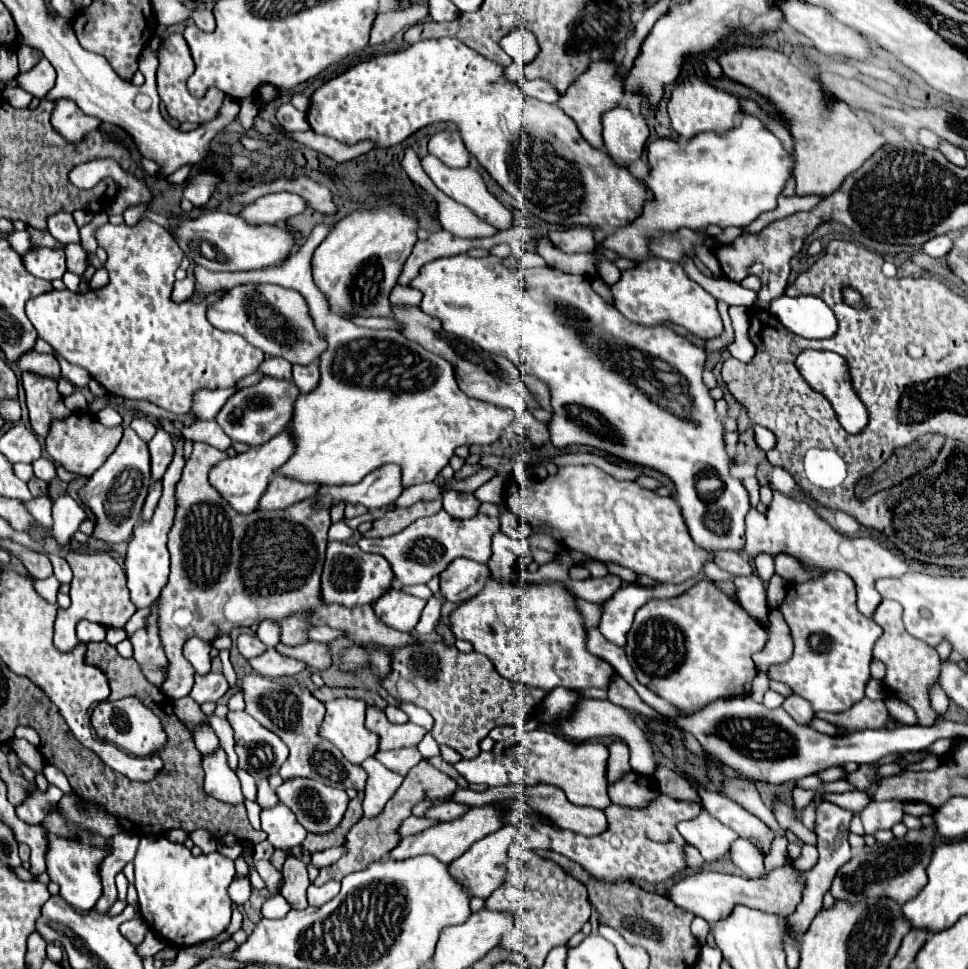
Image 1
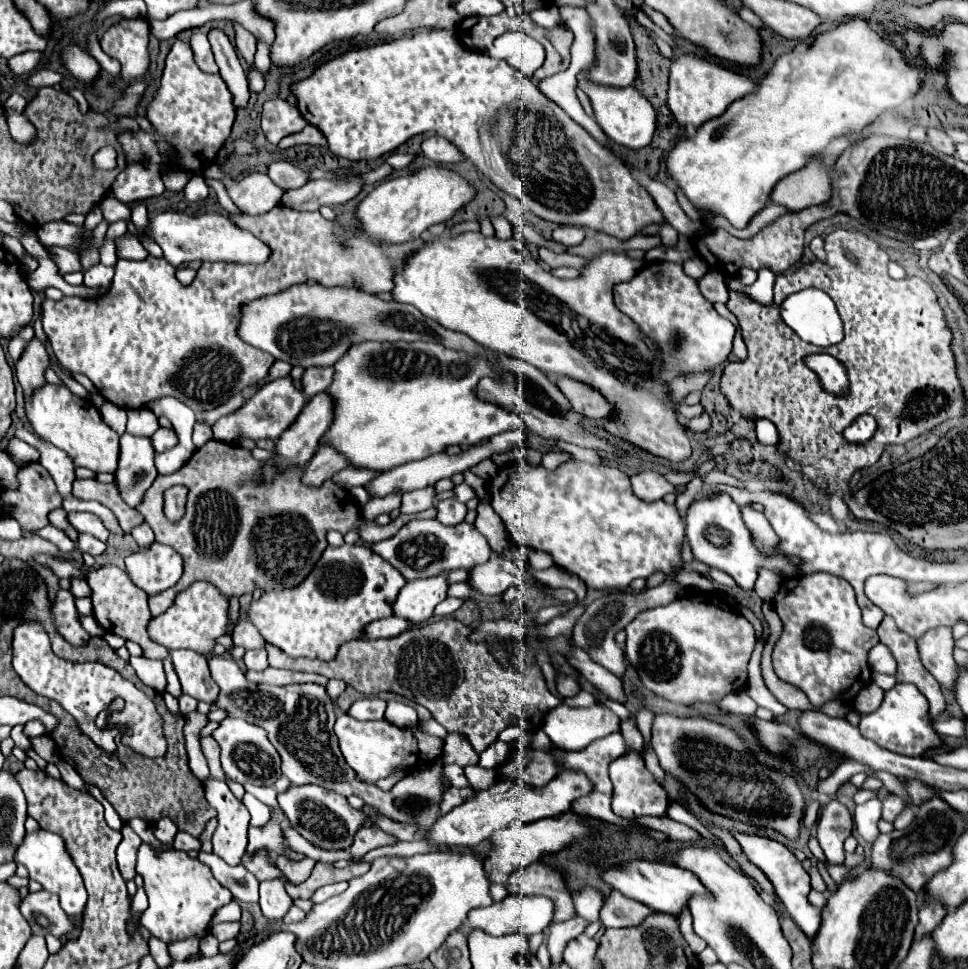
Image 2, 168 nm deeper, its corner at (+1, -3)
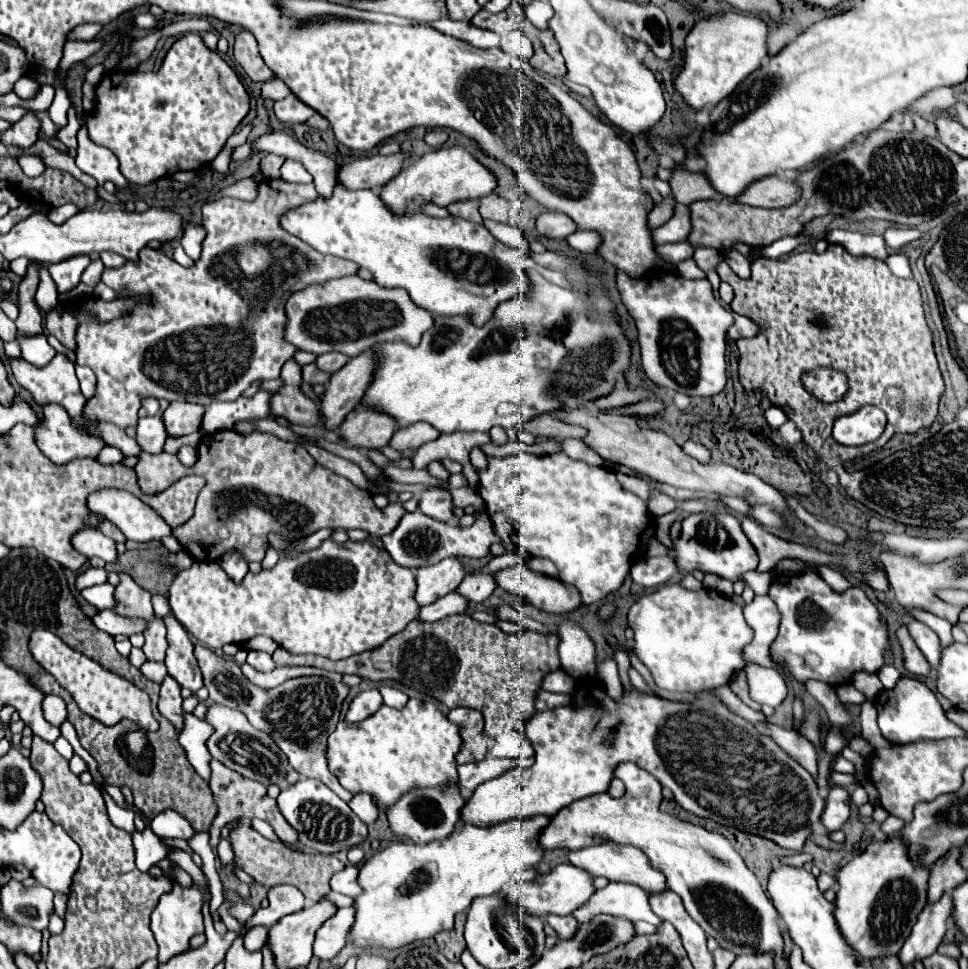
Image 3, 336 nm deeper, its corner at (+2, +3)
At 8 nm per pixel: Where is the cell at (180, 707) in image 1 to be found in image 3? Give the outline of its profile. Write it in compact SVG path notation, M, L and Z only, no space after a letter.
M211 759L211 779L209 779L209 787L211 787L211 793L215 793L215 803L217 803L217 815L209 827L209 835L211 835L211 847L215 849L217 843L219 843L219 837L221 837L221 829L237 819L237 817L259 817L263 821L267 821L273 831L277 833L277 837L283 841L283 843L291 843L295 845L299 841L299 837L295 835L295 831L291 831L291 825L283 819L279 807L277 807L277 801L267 797L267 787L261 785L261 783L255 783L251 779L245 779L243 775L239 775L237 771L231 771L229 767L223 767L223 763L219 763L217 759Z

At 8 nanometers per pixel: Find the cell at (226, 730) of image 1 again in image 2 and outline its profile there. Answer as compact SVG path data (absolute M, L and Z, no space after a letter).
M244 785L245 792L256 795L262 803L266 803L270 809L276 809L278 807L278 801L276 801L276 789L272 787L256 787L256 785Z

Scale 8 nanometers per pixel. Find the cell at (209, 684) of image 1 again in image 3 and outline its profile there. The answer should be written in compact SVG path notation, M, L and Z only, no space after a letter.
M173 615L163 617L163 621L167 625L167 643L169 643L165 655L167 671L181 687L189 687L195 693L197 689L203 687L203 675L193 655L193 641Z

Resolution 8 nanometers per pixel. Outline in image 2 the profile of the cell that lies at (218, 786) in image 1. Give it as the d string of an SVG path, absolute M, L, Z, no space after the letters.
M208 777L204 787L208 803L218 811L218 829L212 837L214 853L228 865L238 865L240 857L246 853L250 813L226 783Z

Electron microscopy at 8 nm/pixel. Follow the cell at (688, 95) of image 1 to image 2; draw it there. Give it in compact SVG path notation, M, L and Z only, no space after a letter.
M684 53L672 63L672 69L670 69L668 107L672 109L680 125L700 127L704 121L712 117L720 117L720 113L724 113L724 109L732 101L752 93L754 87L756 83L748 75L740 75L738 71L732 71L720 63L714 63L702 55Z

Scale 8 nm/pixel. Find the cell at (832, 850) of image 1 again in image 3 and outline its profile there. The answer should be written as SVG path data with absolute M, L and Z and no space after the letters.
M833 787L829 789L829 795L825 799L825 811L821 815L821 821L825 825L827 833L839 831L847 819L849 819L849 793L843 787Z

